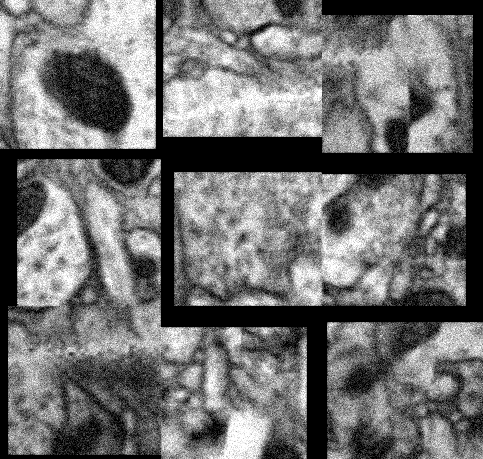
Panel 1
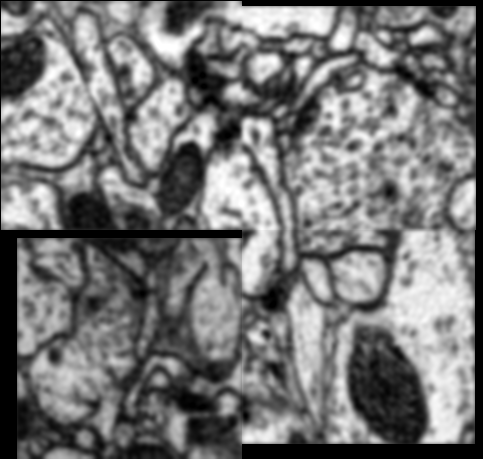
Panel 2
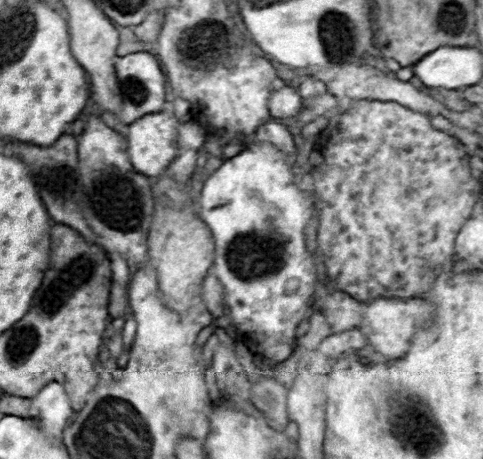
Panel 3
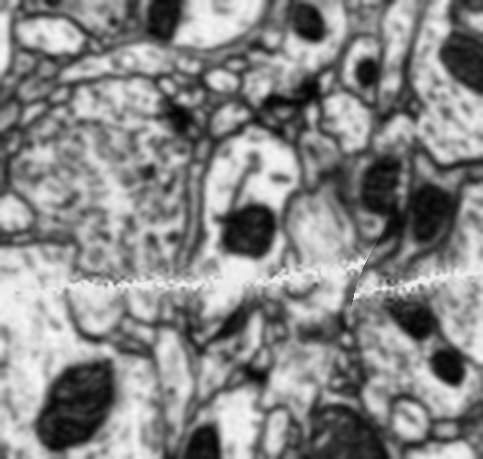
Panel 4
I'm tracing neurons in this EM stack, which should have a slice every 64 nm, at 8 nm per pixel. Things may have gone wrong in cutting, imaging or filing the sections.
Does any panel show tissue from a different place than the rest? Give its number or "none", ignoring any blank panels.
none

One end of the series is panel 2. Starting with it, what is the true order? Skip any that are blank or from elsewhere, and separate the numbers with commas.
2, 1, 4, 3

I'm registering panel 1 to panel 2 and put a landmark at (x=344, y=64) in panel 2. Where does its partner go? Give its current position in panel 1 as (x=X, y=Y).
(x=183, y=57)

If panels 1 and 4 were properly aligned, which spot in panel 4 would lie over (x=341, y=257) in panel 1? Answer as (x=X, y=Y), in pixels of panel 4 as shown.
(x=445, y=394)

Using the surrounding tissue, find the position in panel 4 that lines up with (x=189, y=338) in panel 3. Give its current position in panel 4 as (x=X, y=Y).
(x=287, y=311)

